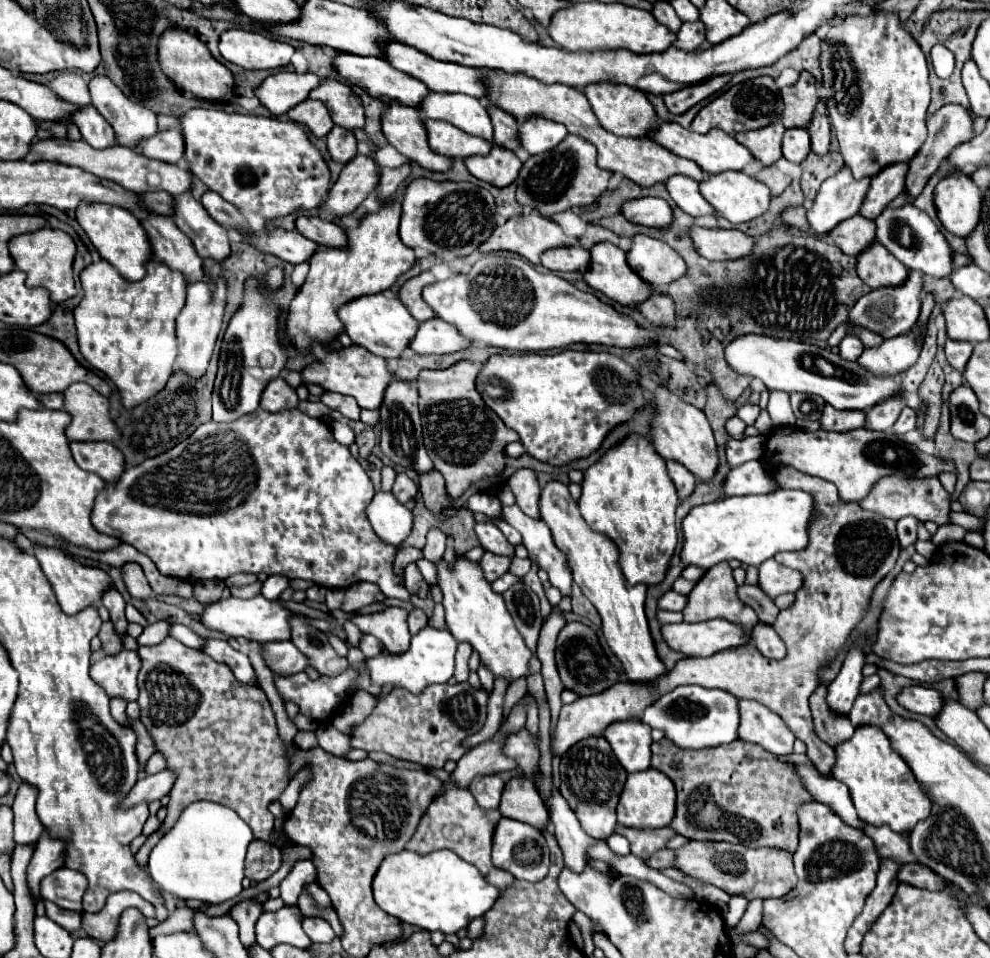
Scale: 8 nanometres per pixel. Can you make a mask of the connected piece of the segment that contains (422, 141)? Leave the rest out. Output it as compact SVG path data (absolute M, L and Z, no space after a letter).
M391 101L381 115L381 125L387 141L409 161L417 161L421 167L431 171L447 171L451 167L449 157L433 153L427 145L427 131L419 109Z

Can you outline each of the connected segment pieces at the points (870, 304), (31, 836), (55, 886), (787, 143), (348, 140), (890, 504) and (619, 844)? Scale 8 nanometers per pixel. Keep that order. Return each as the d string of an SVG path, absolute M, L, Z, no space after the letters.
M911 271L911 277L907 277L907 281L903 281L903 285L899 285L899 289L883 287L883 289L875 289L875 291L863 295L852 307L849 321L857 323L861 327L867 327L871 331L877 331L885 339L895 337L899 333L909 331L915 325L915 321L919 319L921 293L923 293L923 273Z
M21 783L19 791L13 801L13 827L15 827L15 841L17 843L35 843L43 831L39 825L39 817L35 813L35 797L37 789L35 785Z
M57 869L41 881L41 897L71 911L81 911L81 897L87 889L87 877L73 869Z
M787 129L783 135L783 157L791 163L803 163L811 153L807 129Z
M335 125L327 135L327 149L331 159L337 163L347 163L349 159L353 159L357 153L357 141L353 137L353 131Z
M887 475L881 477L873 487L871 493L859 501L859 507L865 511L879 513L889 519L901 519L907 515L917 517L919 521L935 521L937 525L949 523L949 493L943 489L937 477L899 477L899 475Z
M613 833L613 835L607 839L607 845L611 847L611 851L615 851L615 853L619 853L619 855L629 853L627 837L619 837L619 833Z

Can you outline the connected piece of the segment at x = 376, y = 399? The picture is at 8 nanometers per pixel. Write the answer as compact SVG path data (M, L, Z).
M357 345L343 347L339 351L337 349L335 351L329 349L327 355L325 355L325 359L317 361L317 363L313 363L309 367L305 367L301 371L301 377L305 383L296 388L296 393L300 401L307 400L309 396L307 384L312 383L323 387L325 391L337 391L337 393L355 397L355 401L357 401L357 405L361 409L377 409L381 405L381 401L383 401L385 387L393 379L393 375L389 373L389 369L385 365L385 359L379 359L373 353L369 353L367 349L357 347Z

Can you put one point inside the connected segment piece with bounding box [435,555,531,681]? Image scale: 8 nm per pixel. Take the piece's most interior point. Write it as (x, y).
(475, 613)

